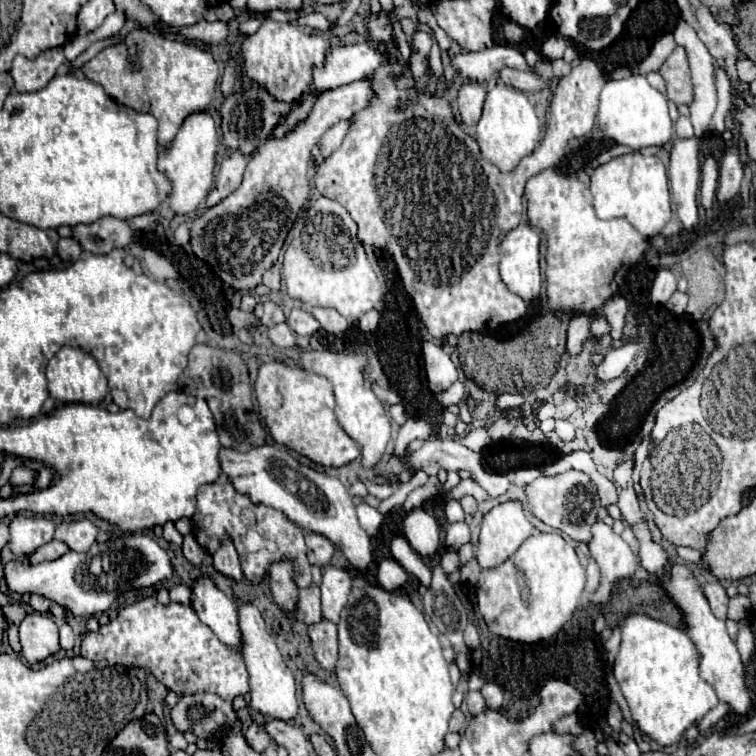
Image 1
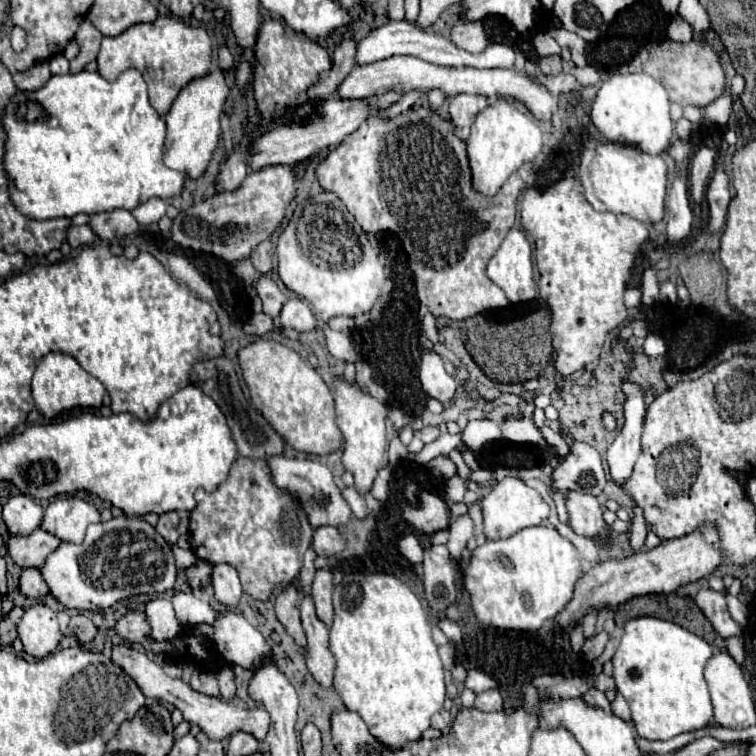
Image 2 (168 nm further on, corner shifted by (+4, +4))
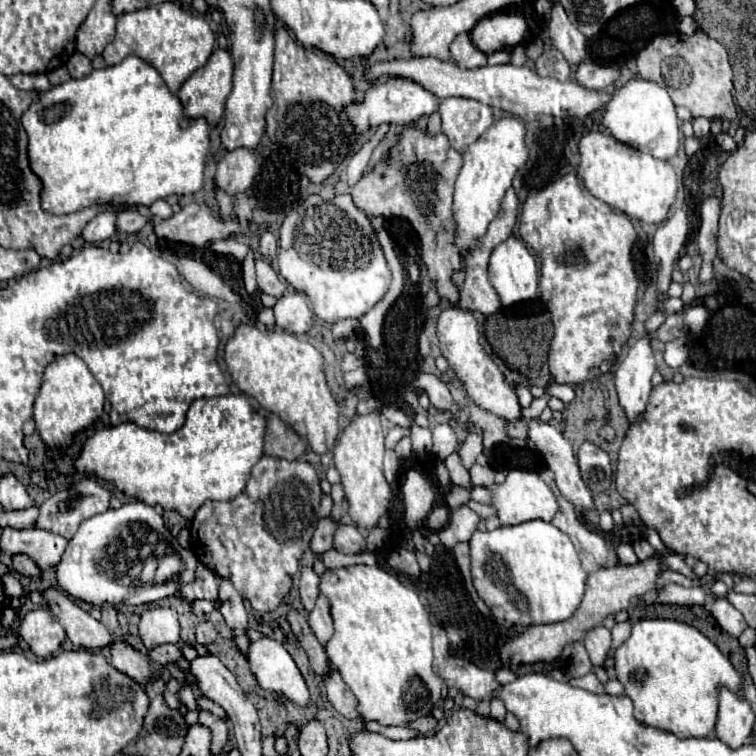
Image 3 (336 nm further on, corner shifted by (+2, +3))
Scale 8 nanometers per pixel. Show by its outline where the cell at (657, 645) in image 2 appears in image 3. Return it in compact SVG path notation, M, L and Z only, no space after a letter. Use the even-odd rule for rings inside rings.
M638 620L630 638L614 652L618 680L634 702L638 722L668 730L678 738L706 738L714 732L720 686L744 696L742 676L700 630L676 620Z

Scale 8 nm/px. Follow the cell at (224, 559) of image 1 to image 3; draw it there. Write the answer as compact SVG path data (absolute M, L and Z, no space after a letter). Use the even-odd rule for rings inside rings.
M222 580L220 586L220 602L222 602L222 616L226 620L226 624L232 630L232 646L246 656L248 654L248 646L250 646L250 638L246 634L248 630L248 618L246 618L246 608L244 608L244 600L242 596L234 590L230 580Z

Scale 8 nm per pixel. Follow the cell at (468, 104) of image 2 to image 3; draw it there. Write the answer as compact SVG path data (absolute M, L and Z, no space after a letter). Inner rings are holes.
M446 98L438 112L442 118L440 130L458 152L464 152L466 146L476 142L494 122L492 108L470 98Z

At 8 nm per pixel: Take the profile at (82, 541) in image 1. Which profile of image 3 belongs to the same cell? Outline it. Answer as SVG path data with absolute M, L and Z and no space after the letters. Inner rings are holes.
M82 478L80 482L72 484L68 490L56 492L54 496L50 496L42 506L40 506L40 516L36 526L42 530L50 530L56 532L64 538L72 538L78 530L78 526L82 524L82 520L106 512L108 510L108 502L110 502L112 492L108 488L104 488L96 478Z

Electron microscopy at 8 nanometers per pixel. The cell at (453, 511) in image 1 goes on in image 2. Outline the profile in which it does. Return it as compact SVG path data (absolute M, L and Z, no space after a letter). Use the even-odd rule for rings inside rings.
M454 475L452 479L446 481L446 503L448 505L460 503L464 493L466 493L466 481L462 481L458 475Z

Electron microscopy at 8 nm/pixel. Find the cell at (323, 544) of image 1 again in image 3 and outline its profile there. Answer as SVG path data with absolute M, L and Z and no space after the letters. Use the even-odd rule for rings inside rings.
M342 524L334 536L334 548L342 554L360 554L366 548L366 540L356 526Z

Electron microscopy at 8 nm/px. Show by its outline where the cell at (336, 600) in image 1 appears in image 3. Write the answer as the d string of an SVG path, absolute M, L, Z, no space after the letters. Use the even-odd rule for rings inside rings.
M318 596L314 610L308 614L308 624L312 628L312 632L316 634L316 638L320 640L322 646L326 646L326 642L330 640L334 628L332 628L332 616L330 616L330 604L326 600L326 596Z

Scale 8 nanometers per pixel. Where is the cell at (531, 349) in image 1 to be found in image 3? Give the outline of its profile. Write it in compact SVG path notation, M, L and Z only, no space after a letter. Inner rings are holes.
M548 312L540 316L526 316L526 318L506 318L502 314L492 314L486 320L486 338L492 344L494 352L506 362L508 368L518 370L526 378L538 378L548 358L552 336L554 336L554 328Z

